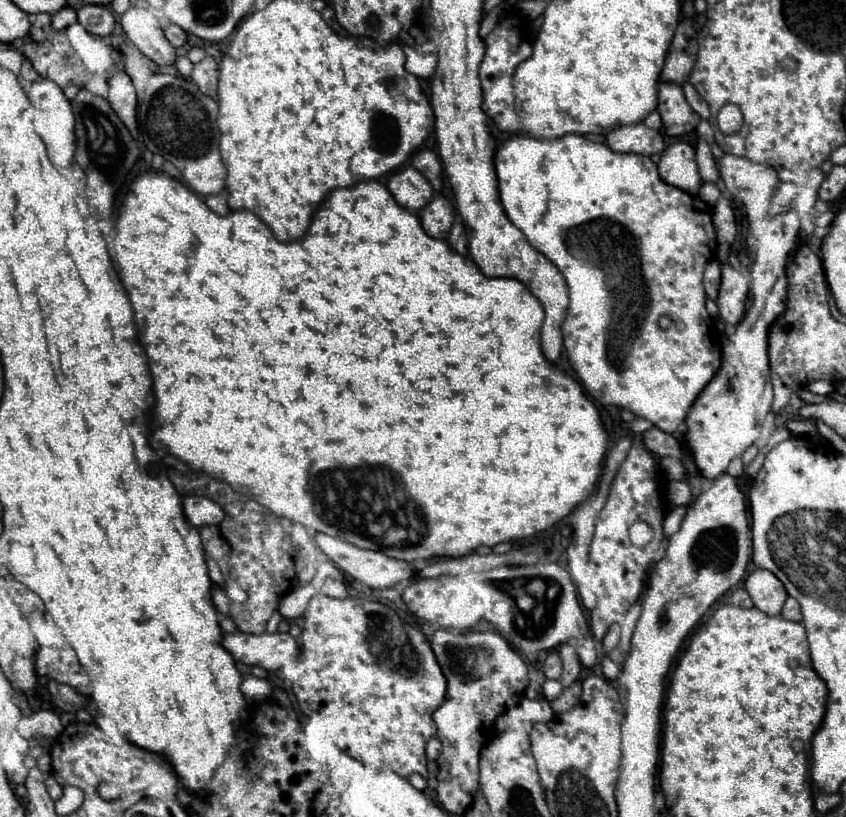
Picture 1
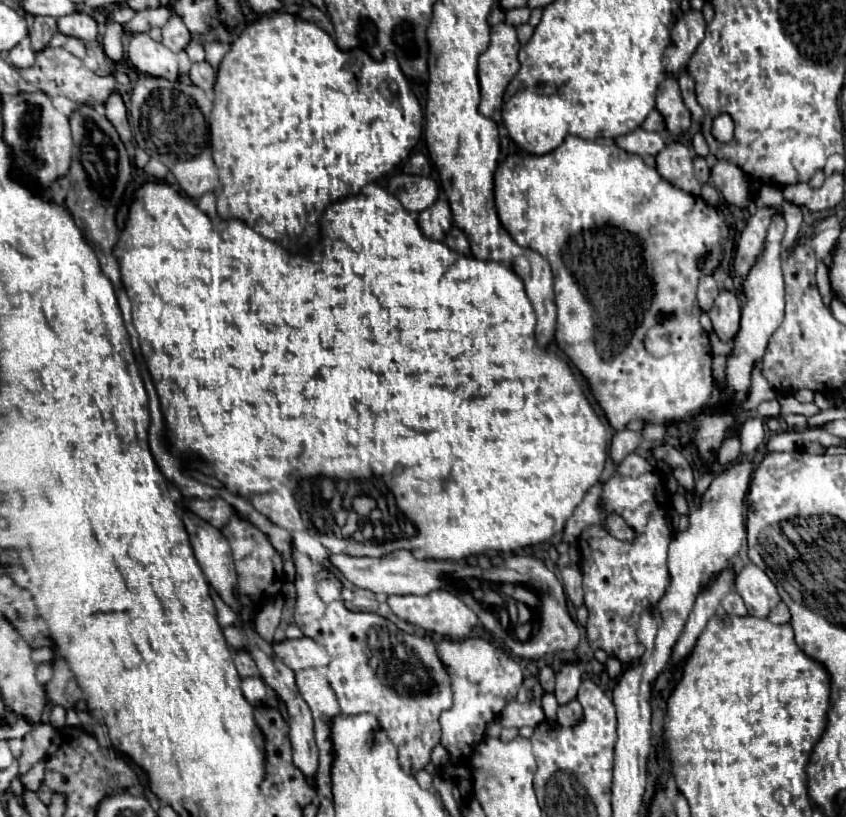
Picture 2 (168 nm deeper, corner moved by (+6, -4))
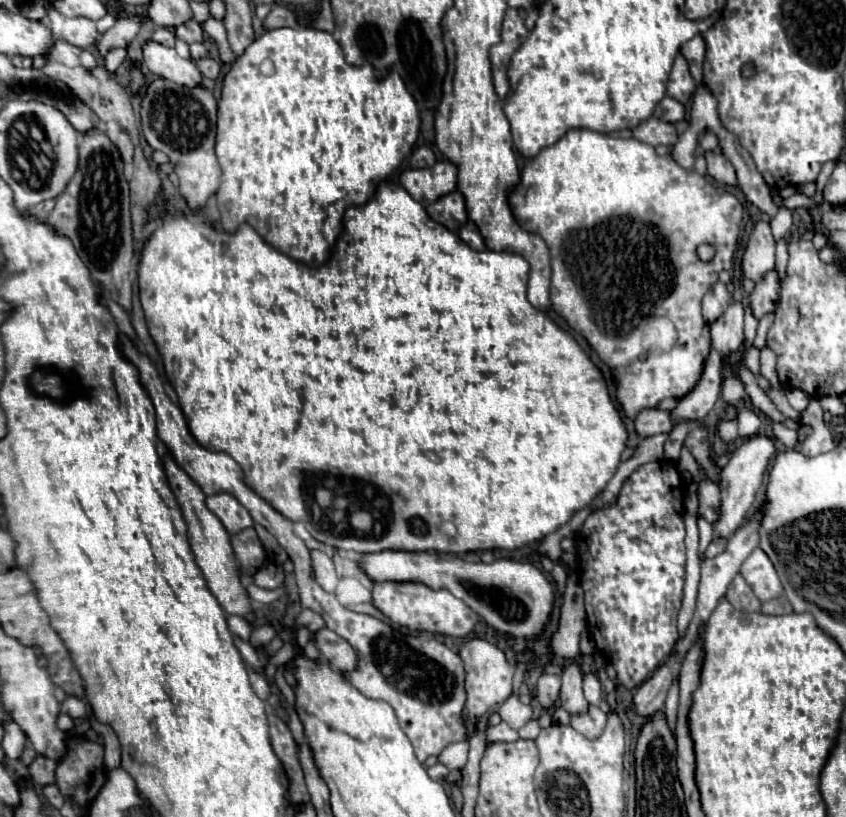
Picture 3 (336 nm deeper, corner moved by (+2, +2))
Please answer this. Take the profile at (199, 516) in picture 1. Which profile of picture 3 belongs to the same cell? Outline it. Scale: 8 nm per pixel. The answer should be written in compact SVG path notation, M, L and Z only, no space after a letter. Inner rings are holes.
M219 492L219 494L207 496L205 502L207 502L207 508L223 522L223 526L227 528L229 534L237 534L243 528L253 526L249 512L237 502L235 496L231 496L227 492Z

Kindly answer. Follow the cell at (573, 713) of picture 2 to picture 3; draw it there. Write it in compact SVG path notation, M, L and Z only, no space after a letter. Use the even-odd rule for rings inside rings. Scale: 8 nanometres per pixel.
M589 706L585 714L571 714L571 726L587 738L599 736L599 732L603 732L605 720L607 716L603 716L603 712L597 706Z

